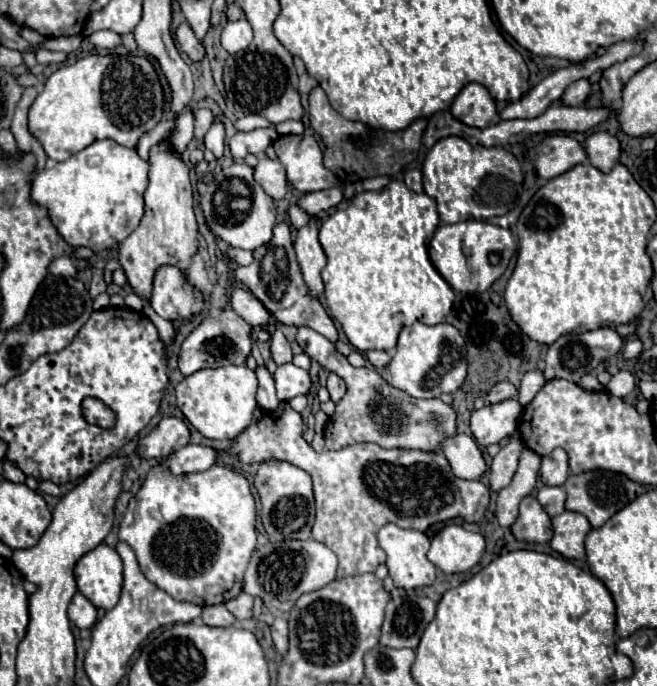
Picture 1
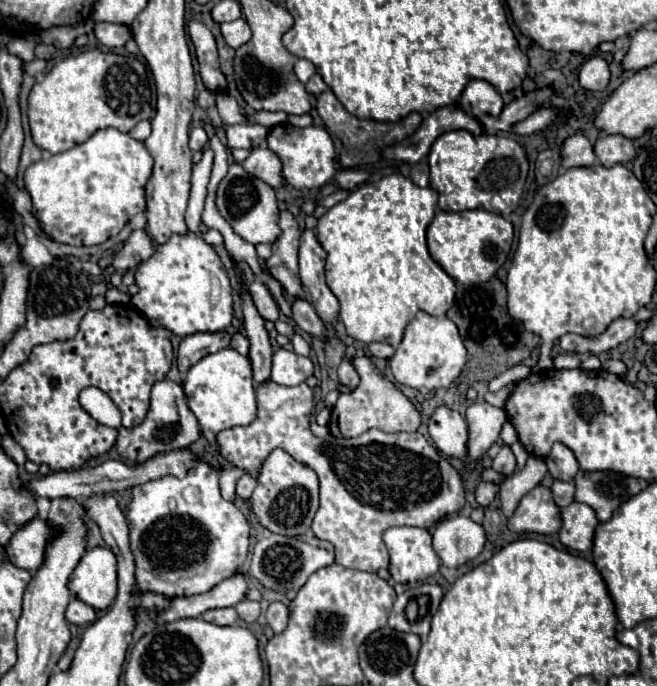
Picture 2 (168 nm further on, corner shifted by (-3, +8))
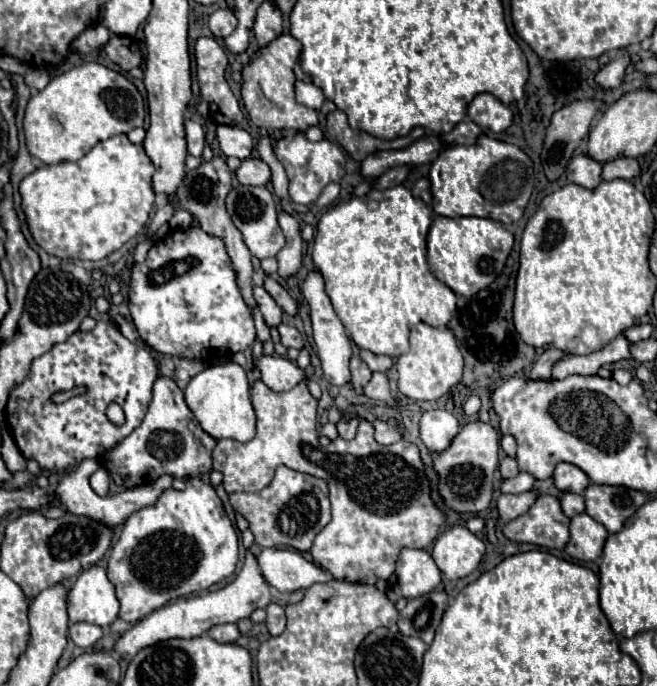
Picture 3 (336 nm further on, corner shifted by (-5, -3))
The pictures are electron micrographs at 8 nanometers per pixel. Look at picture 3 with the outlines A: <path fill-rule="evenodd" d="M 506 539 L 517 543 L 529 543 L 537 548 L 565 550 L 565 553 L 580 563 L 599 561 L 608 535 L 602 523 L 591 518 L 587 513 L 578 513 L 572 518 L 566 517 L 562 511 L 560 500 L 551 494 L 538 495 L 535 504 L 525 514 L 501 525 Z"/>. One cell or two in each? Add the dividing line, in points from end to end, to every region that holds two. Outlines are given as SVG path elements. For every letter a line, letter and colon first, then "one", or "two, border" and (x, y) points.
A: two, border (570, 518), (569, 537), (564, 548)

